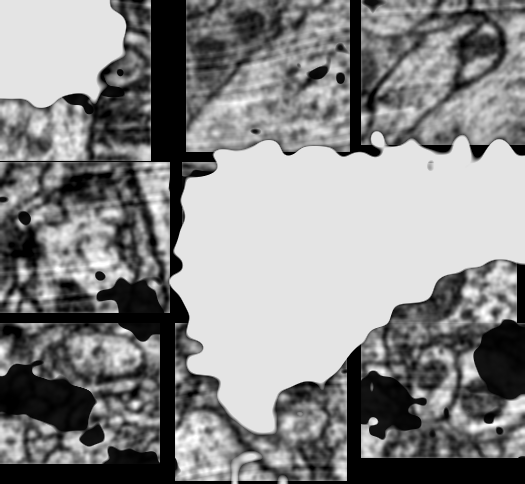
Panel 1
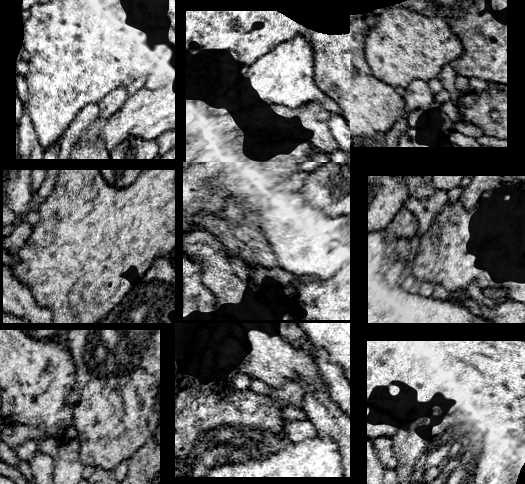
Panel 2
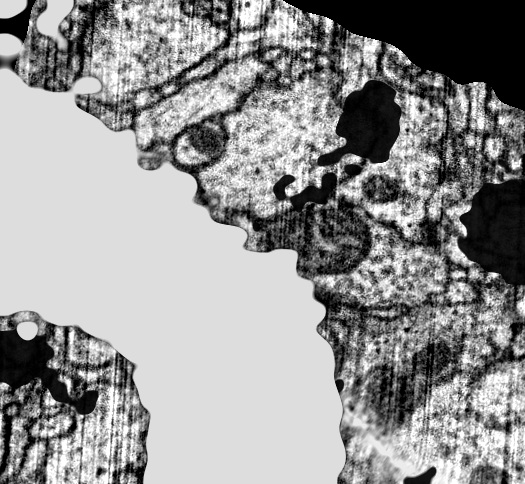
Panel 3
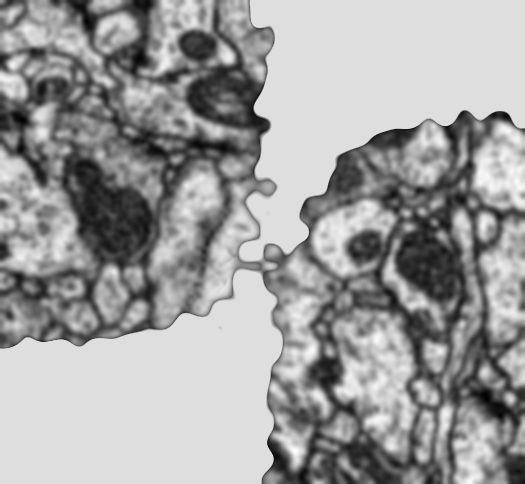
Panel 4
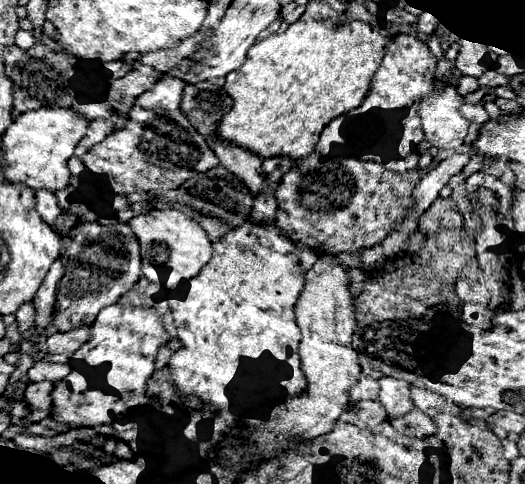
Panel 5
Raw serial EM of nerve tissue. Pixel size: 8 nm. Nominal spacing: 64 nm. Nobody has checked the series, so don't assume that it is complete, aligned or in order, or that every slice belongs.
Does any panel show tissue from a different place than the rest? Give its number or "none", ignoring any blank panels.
none

